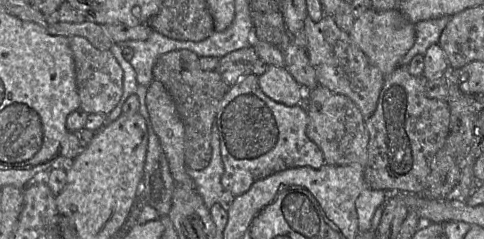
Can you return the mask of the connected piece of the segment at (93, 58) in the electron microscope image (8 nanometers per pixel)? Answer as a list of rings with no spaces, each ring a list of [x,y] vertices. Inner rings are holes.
[[[68,38],[75,63],[75,77],[80,108],[86,114],[108,115],[118,104],[123,94],[124,73],[116,58],[109,50],[95,48],[86,38]]]

